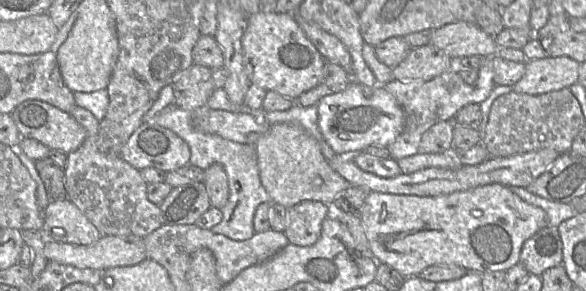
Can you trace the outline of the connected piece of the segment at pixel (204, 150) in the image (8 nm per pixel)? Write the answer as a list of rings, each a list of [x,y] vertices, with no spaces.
[[[172,104],[172,108],[157,114],[153,119],[158,125],[172,130],[188,144],[191,152],[189,164],[203,170],[208,169],[214,163],[219,163],[224,167],[228,177],[229,198],[221,208],[223,214],[221,222],[210,230],[233,240],[247,240],[255,234],[253,219],[257,207],[263,202],[271,201],[261,183],[256,147],[255,144],[235,142],[216,134],[203,133],[194,128],[194,117],[196,114],[204,114],[206,108],[207,106],[185,110]]]

